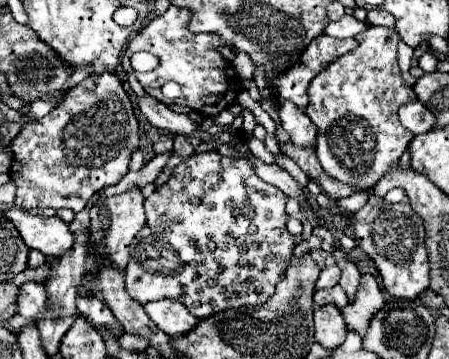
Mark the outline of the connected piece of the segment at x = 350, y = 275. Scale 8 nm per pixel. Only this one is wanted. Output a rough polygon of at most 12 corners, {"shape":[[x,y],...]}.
{"shape":[[335,243],[333,257],[341,269],[339,285],[353,301],[359,269]]}

